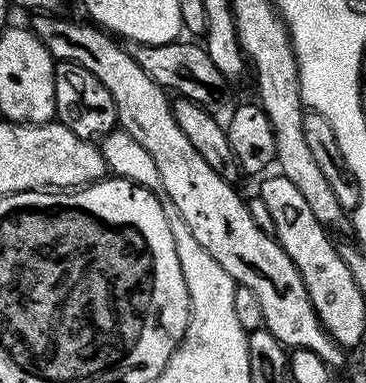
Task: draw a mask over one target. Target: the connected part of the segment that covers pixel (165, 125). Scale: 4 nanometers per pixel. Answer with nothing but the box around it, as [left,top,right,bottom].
[31,16,345,367]

